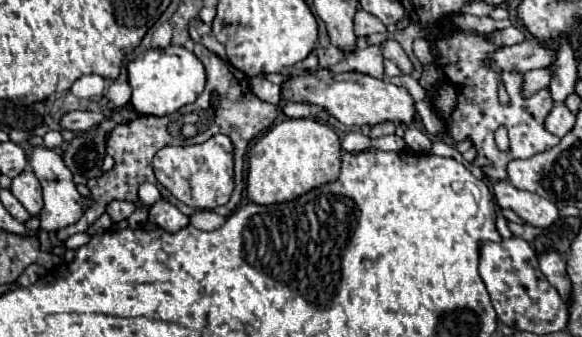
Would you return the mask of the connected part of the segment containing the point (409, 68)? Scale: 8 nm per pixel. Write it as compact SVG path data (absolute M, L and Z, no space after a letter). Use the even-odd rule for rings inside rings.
M385 41L383 43L383 57L393 61L401 69L401 73L407 73L407 75L413 73L413 63L397 41Z

